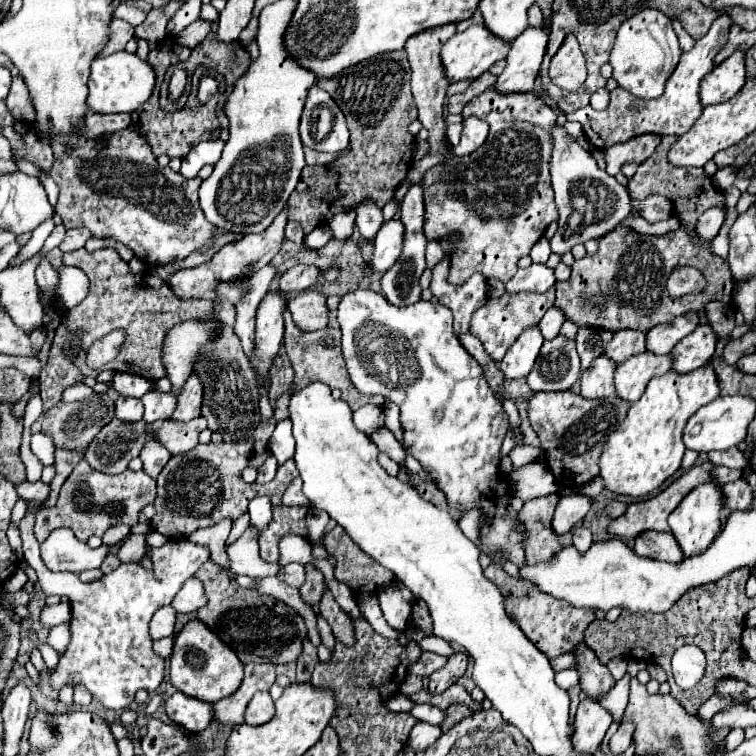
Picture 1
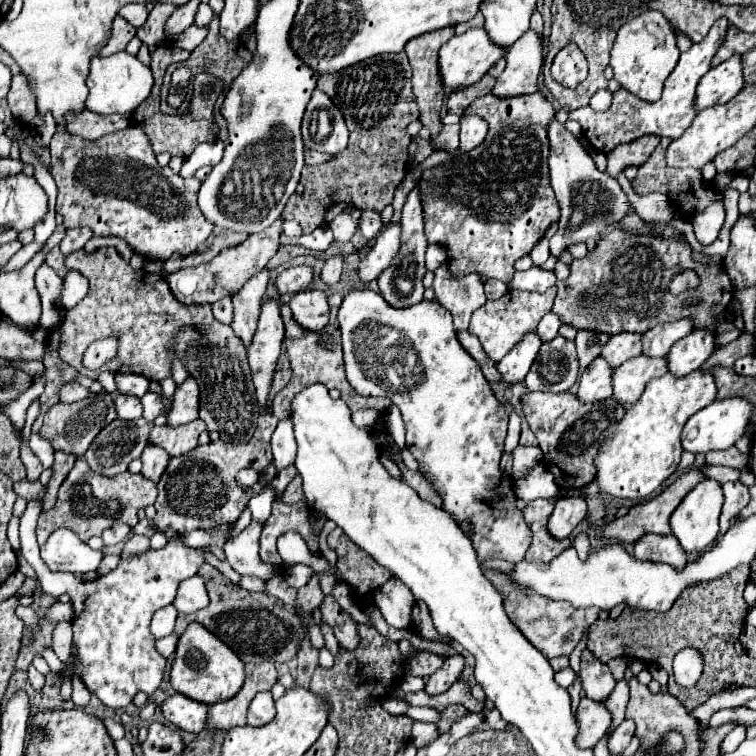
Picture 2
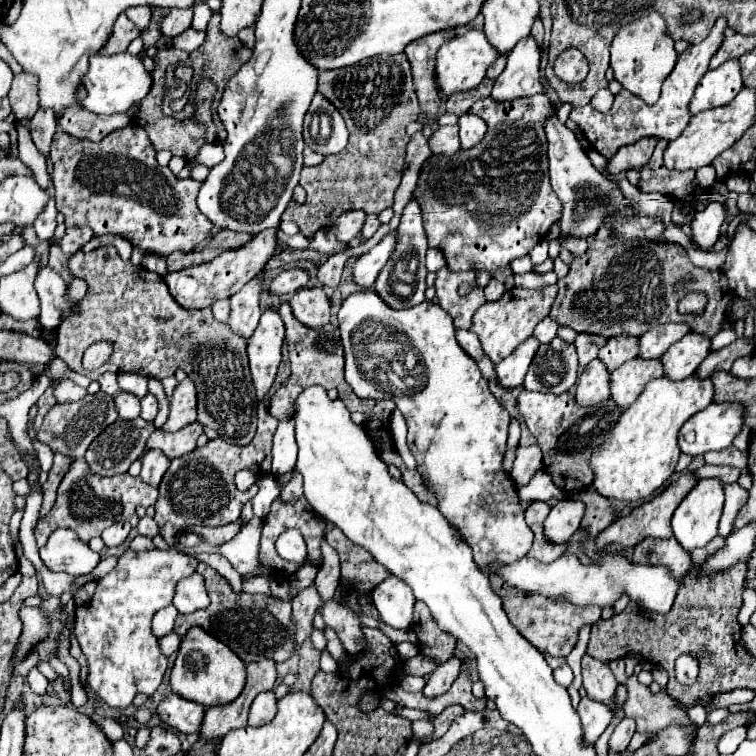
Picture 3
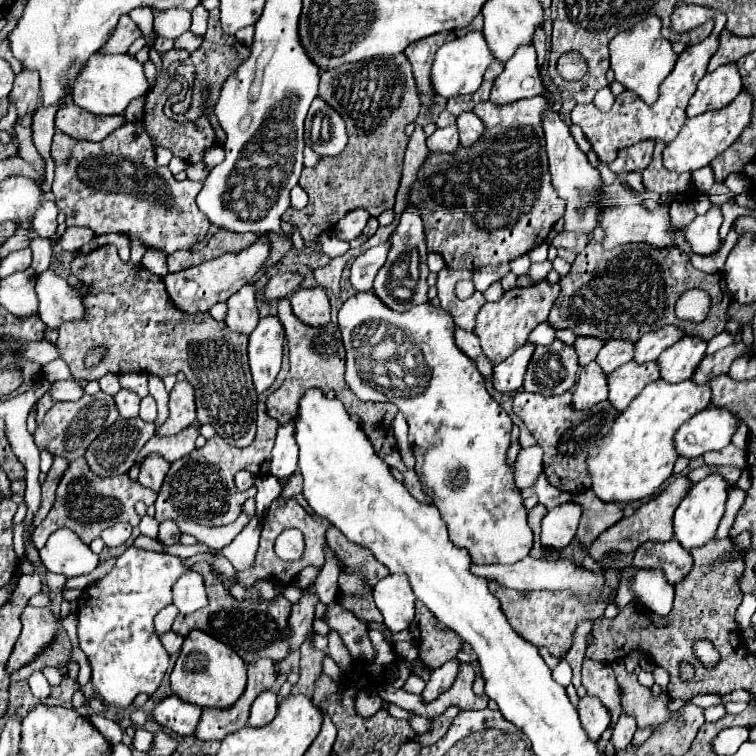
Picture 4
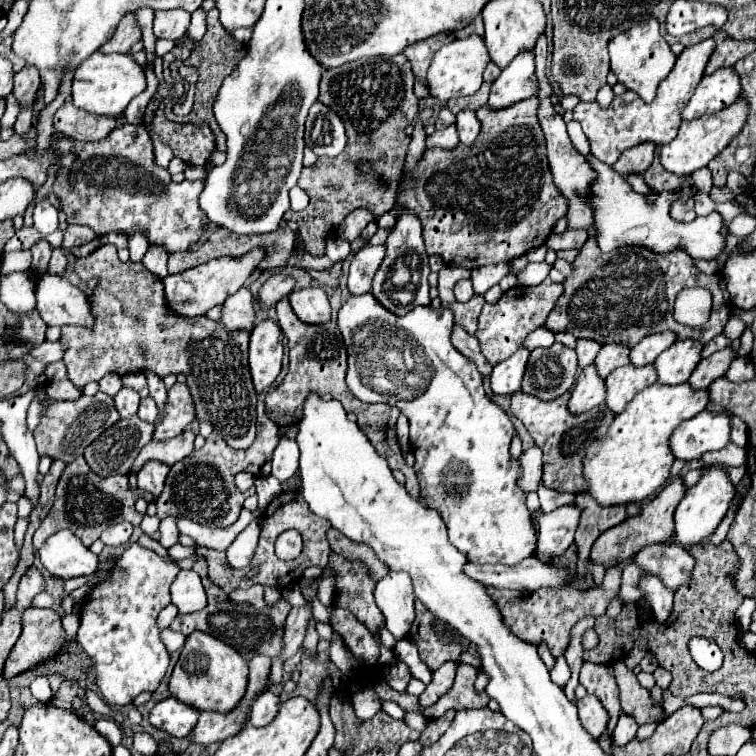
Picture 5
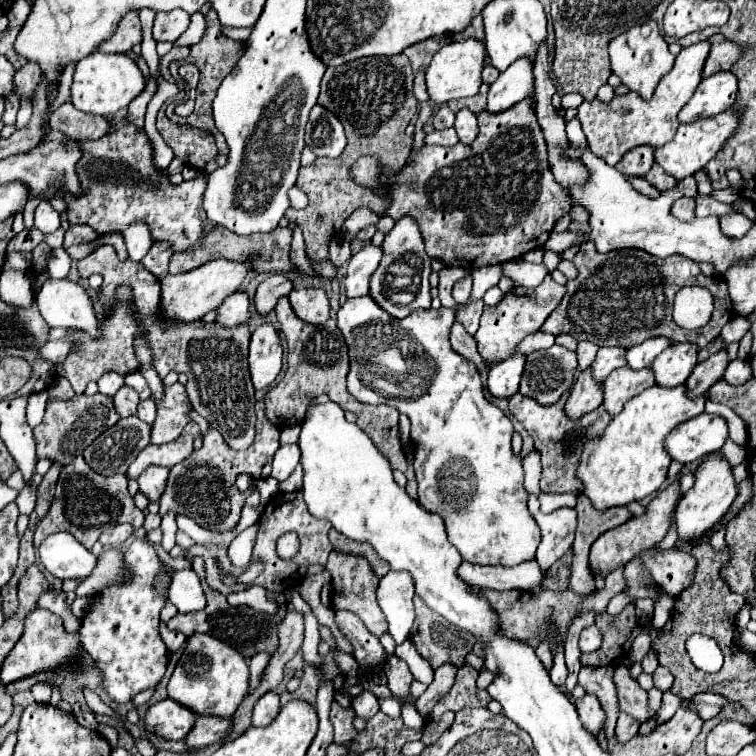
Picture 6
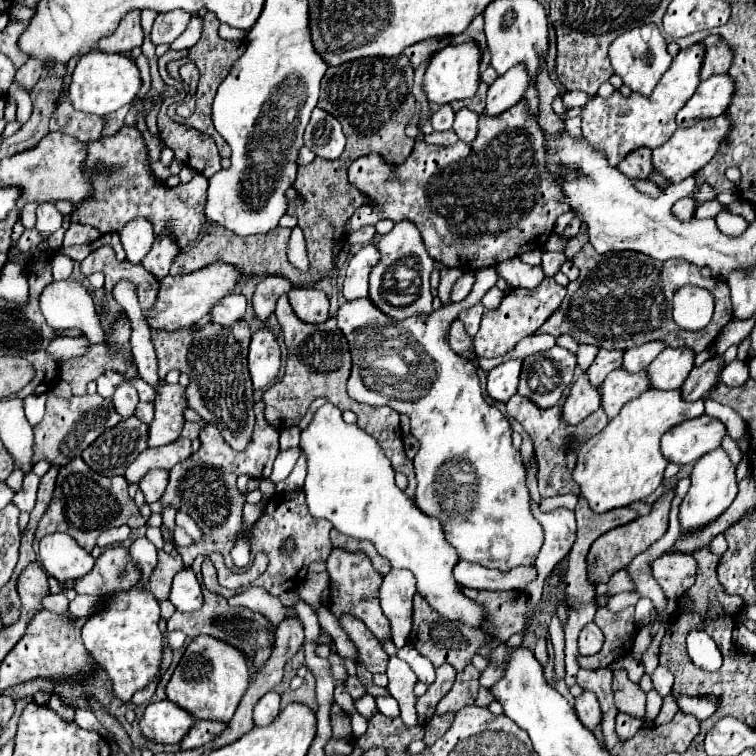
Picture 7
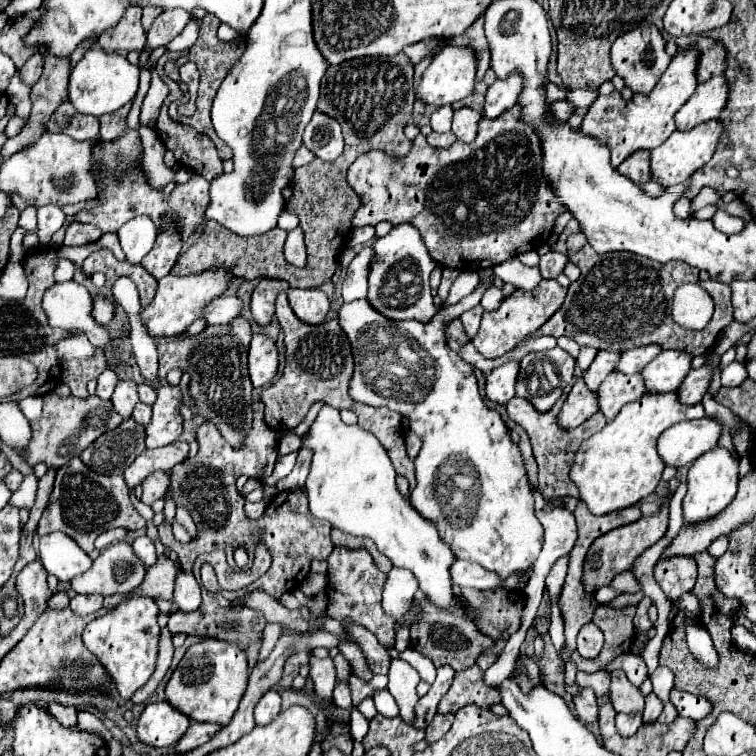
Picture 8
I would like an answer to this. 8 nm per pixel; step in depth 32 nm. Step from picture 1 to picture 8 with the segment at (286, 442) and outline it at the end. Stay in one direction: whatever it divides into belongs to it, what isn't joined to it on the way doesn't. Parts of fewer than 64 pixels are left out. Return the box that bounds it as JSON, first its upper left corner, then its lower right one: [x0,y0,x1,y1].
[264,452,296,484]

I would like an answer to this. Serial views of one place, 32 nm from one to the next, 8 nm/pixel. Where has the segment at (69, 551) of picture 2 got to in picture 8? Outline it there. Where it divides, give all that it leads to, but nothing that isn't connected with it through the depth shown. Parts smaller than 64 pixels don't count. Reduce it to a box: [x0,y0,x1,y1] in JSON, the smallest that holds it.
[38,532,92,582]

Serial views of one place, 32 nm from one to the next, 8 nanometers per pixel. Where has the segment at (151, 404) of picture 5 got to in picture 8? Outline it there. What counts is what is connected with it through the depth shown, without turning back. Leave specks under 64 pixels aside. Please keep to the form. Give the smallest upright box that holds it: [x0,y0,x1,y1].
[132,402,152,424]

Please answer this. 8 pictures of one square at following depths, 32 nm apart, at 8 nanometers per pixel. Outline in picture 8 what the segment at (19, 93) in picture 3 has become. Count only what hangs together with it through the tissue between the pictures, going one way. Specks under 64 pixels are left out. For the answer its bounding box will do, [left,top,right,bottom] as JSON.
[18,54,44,86]

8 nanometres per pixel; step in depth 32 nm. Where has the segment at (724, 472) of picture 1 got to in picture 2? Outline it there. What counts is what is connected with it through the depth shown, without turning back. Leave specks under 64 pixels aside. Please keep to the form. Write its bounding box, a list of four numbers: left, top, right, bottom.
[702,466,740,484]

